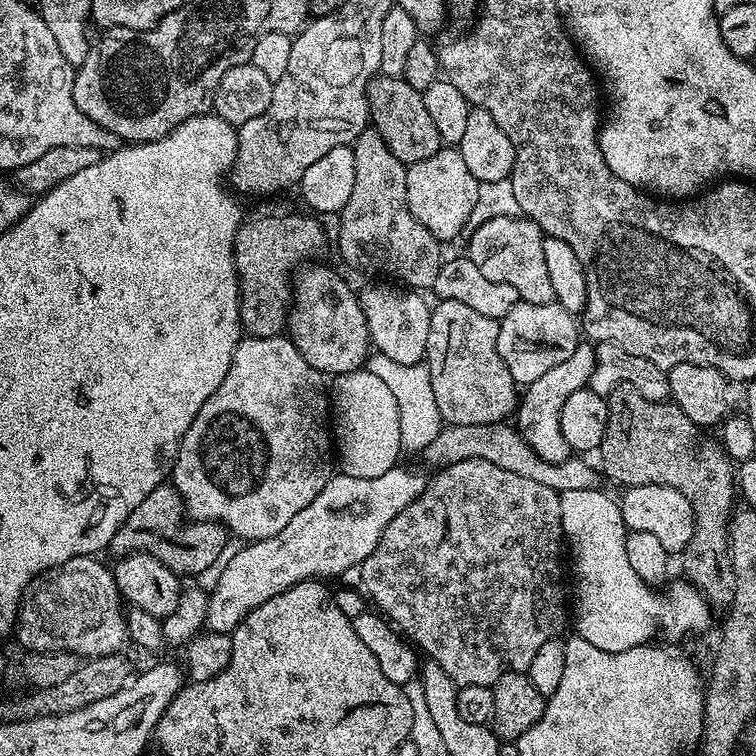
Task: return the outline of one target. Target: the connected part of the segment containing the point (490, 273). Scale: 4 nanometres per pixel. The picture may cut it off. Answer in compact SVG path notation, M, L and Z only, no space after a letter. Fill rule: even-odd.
M523 215L491 218L467 237L466 255L482 274L486 274L486 278L490 278L490 282L506 282L506 286L514 286L523 303L550 304L556 295L546 270L545 239L540 227Z

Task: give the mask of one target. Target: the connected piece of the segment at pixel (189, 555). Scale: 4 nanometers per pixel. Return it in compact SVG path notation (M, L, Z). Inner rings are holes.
M165 482L150 490L150 494L146 494L146 498L142 498L142 502L138 502L138 506L130 510L130 518L126 518L122 526L118 526L110 548L116 554L145 552L153 555L179 577L187 578L196 576L207 568L215 569L225 555L224 547L228 540L230 541L230 533L222 524L216 524L213 520L187 520L178 490L171 483Z

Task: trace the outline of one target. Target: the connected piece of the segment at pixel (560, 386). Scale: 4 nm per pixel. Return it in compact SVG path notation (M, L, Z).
M581 342L574 354L570 354L570 358L558 362L558 366L546 370L542 378L534 378L534 382L530 382L523 389L514 413L514 424L520 436L530 446L530 450L538 454L538 458L555 464L569 459L570 450L562 434L562 406L566 403L566 398L574 394L574 390L589 387L595 365L595 347L591 343Z

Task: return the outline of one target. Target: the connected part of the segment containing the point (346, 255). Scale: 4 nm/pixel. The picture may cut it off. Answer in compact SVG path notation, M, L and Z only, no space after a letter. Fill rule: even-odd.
M371 126L358 134L350 147L354 154L354 191L346 201L346 206L338 213L340 229L336 232L336 244L340 247L341 258L350 267L369 272L374 276L372 278L383 278L407 289L431 289L442 263L442 244L434 234L430 234L430 230L426 230L426 226L422 226L422 222L418 222L418 218L414 218L414 214L410 214L410 206L406 202L406 165L390 154L390 146L382 142L382 134L378 134Z

